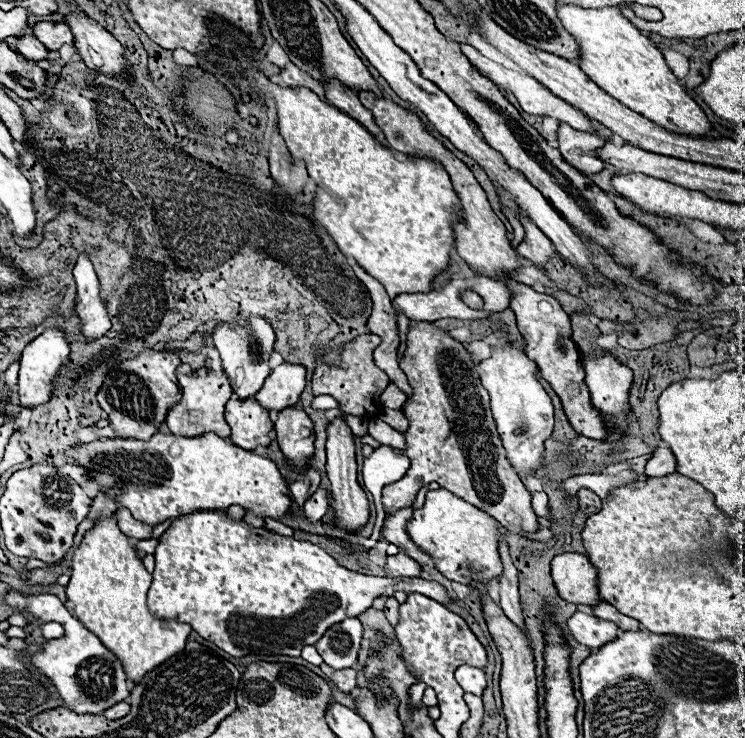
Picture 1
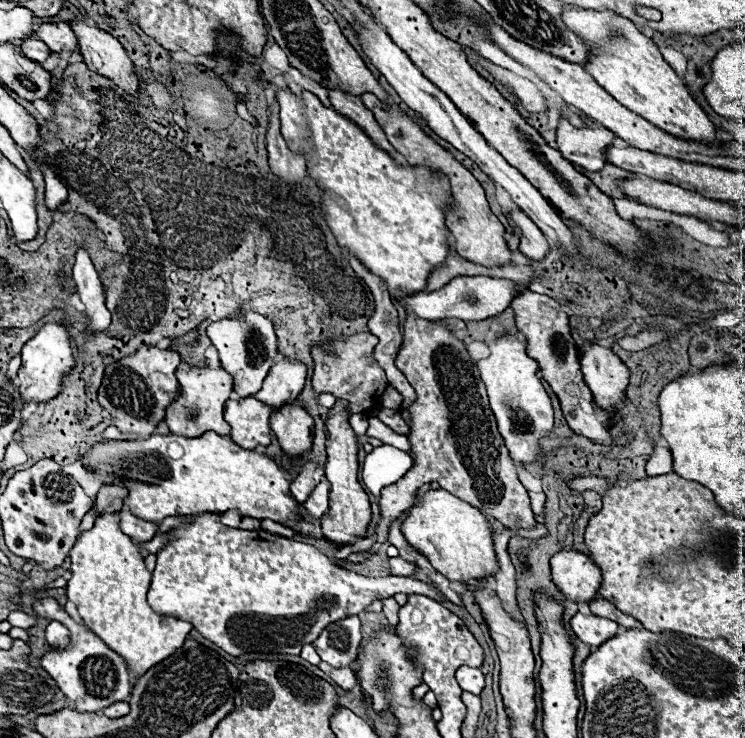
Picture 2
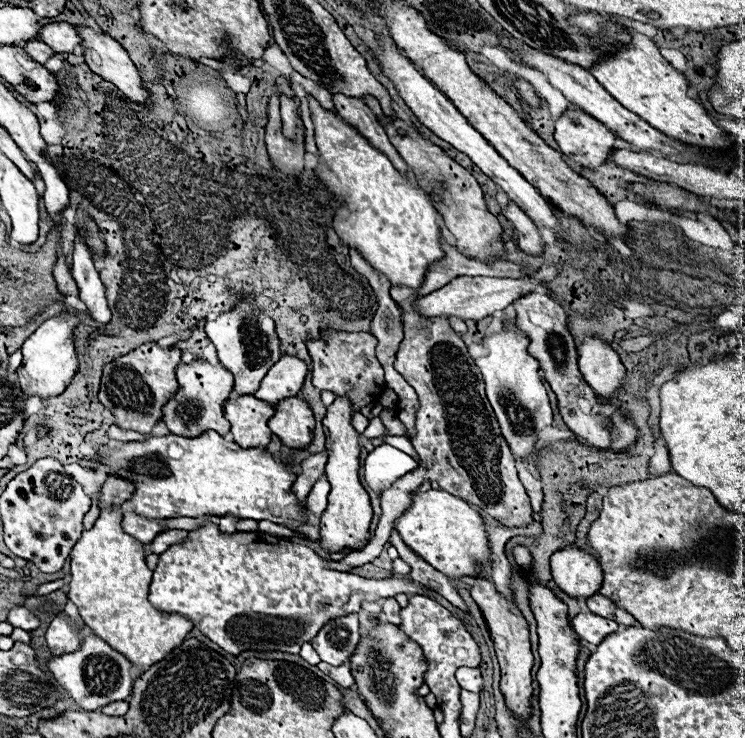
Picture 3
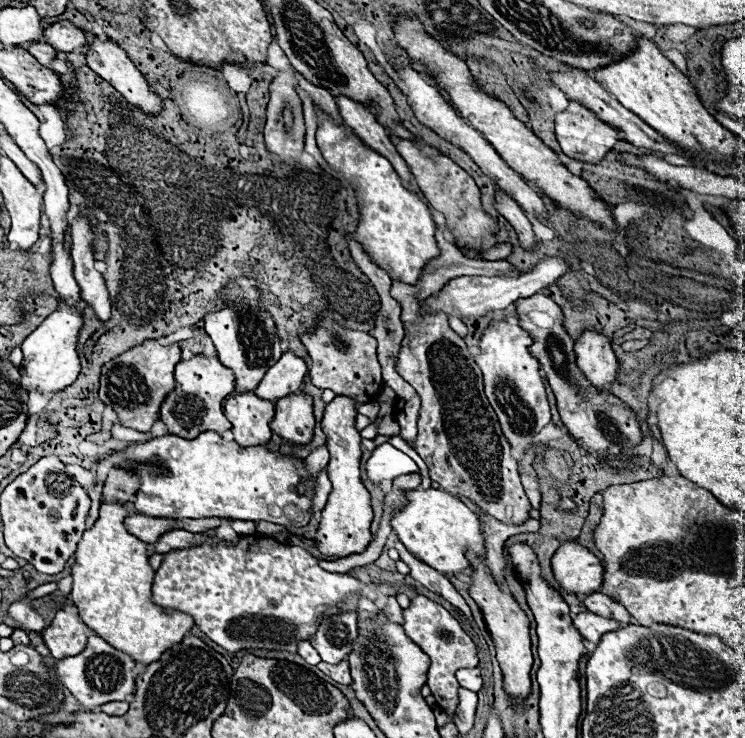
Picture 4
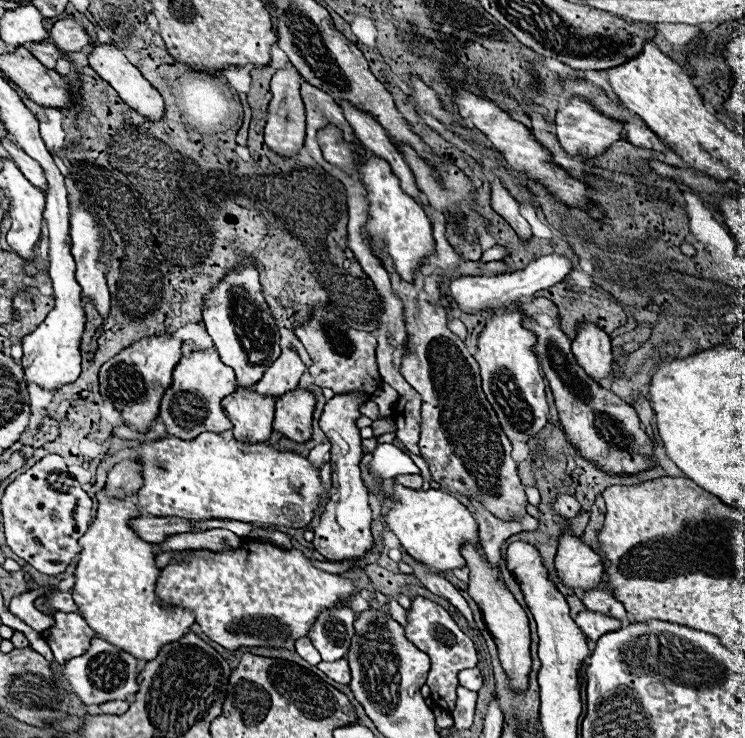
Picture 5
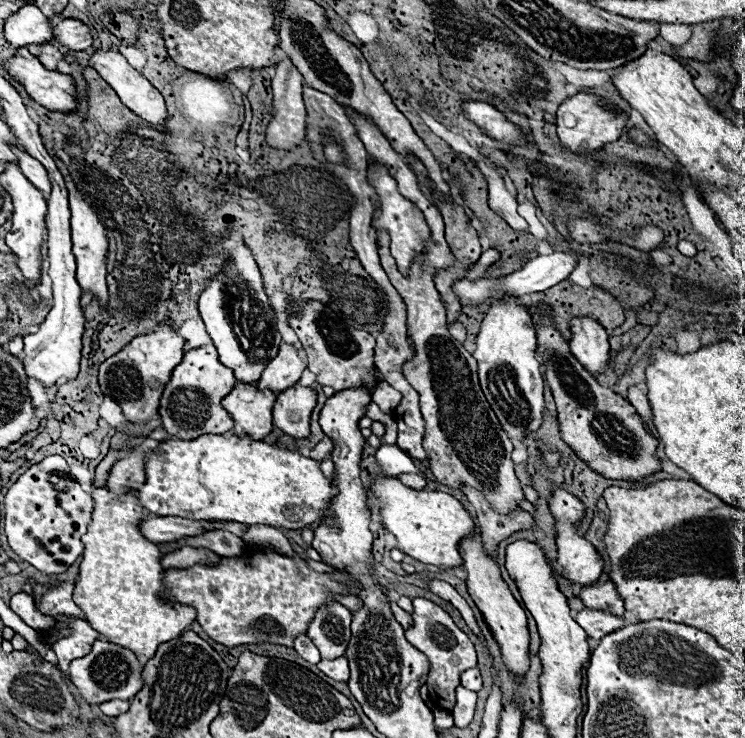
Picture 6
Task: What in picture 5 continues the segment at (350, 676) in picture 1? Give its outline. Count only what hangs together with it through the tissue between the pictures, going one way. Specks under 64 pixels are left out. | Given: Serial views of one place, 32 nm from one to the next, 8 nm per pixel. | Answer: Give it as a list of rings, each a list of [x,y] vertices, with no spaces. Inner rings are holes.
[[[338,660],[338,662],[334,662],[334,664],[330,664],[330,662],[320,662],[318,664],[318,668],[326,674],[326,676],[330,676],[332,680],[336,680],[336,682],[340,682],[340,684],[350,684],[350,670],[348,670],[348,660]]]

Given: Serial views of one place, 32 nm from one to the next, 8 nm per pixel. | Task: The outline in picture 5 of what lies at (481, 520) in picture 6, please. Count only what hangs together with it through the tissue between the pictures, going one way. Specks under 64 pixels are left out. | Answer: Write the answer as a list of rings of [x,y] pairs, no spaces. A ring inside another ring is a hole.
[[[472,498],[474,504],[474,512],[476,512],[476,520],[480,526],[480,540],[482,540],[482,548],[484,548],[484,556],[490,562],[490,566],[500,572],[500,564],[502,564],[502,556],[500,556],[500,546],[506,538],[510,538],[512,534],[518,532],[532,532],[538,530],[538,520],[532,516],[524,516],[518,522],[504,522],[498,520],[496,516],[492,516],[490,512],[486,512],[486,508],[482,508],[482,504],[478,504],[478,500]]]

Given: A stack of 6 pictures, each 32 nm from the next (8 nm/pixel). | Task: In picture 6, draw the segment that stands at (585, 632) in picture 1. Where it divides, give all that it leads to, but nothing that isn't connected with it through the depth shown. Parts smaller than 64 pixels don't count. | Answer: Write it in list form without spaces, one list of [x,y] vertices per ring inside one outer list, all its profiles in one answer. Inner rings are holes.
[[[584,608],[582,612],[578,612],[576,616],[576,622],[586,630],[586,634],[594,640],[600,640],[602,636],[610,634],[610,632],[616,632],[618,628],[622,628],[626,624],[624,618],[620,616],[614,616],[610,612],[598,612],[598,610],[590,610],[590,608]]]

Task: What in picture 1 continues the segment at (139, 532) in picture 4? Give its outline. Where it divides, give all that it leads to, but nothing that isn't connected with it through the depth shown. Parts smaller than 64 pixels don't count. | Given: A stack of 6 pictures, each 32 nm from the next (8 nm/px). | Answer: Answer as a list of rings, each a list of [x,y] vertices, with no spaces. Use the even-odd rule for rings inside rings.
[[[126,508],[116,510],[116,520],[118,520],[118,528],[122,530],[122,534],[126,534],[130,538],[136,538],[136,540],[150,538],[152,528],[148,524],[142,524],[142,522],[134,520]]]

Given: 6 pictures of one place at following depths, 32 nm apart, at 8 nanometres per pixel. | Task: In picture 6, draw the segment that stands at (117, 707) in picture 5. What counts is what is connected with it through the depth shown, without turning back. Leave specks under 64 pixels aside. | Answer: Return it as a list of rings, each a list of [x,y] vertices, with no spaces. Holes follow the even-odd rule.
[[[110,700],[110,702],[102,704],[100,710],[102,710],[102,714],[106,714],[106,716],[120,716],[122,712],[128,710],[128,702],[126,702],[126,700]]]

